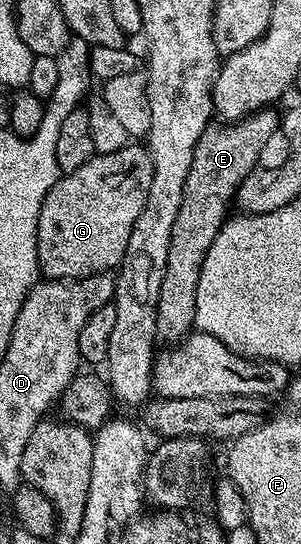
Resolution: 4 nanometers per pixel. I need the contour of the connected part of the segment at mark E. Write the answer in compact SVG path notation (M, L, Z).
M266 108L264 110L257 110L254 114L247 115L246 118L240 118L238 122L232 124L210 124L203 134L199 136L199 144L195 144L195 156L191 160L191 172L187 172L187 184L183 184L183 204L179 204L179 216L175 216L175 224L171 228L171 244L167 248L167 268L163 272L163 288L159 288L159 304L156 312L156 332L158 339L165 344L176 344L182 338L189 336L197 317L197 289L199 288L199 272L205 268L205 261L207 260L207 252L212 248L215 239L220 238L223 227L226 225L229 214L229 202L231 203L237 197L237 189L241 187L241 181L252 172L255 164L259 160L259 156L263 152L263 148L267 144L267 140L271 140L271 136L277 131L279 125L279 114L276 114L276 109Z

